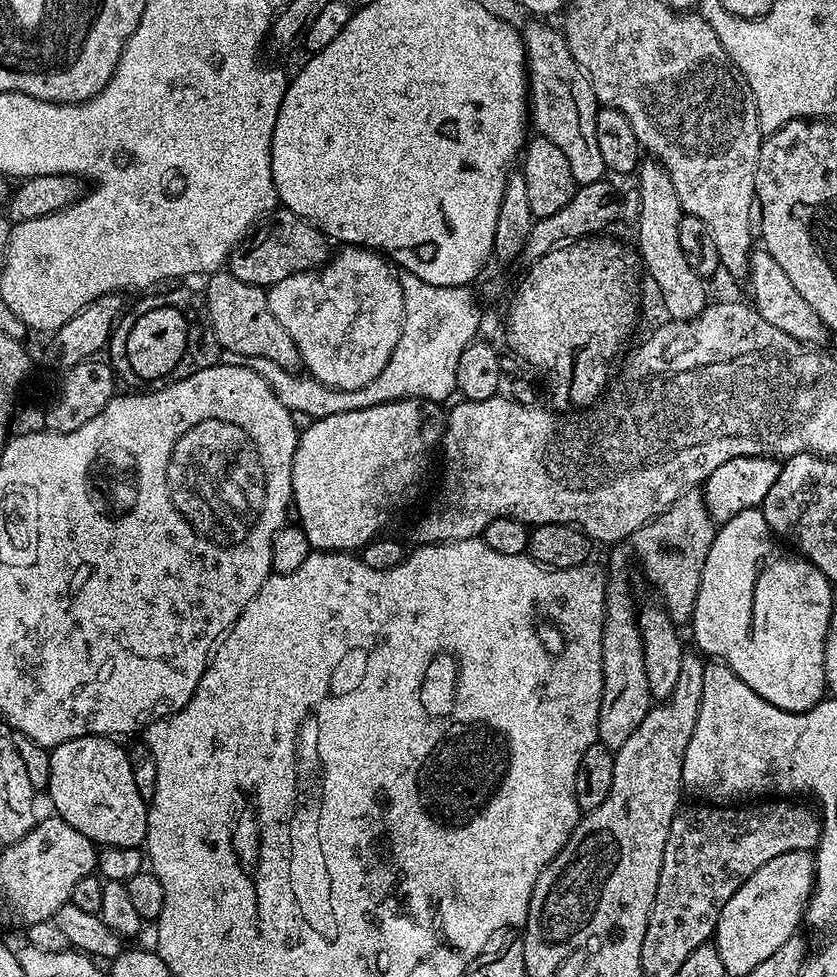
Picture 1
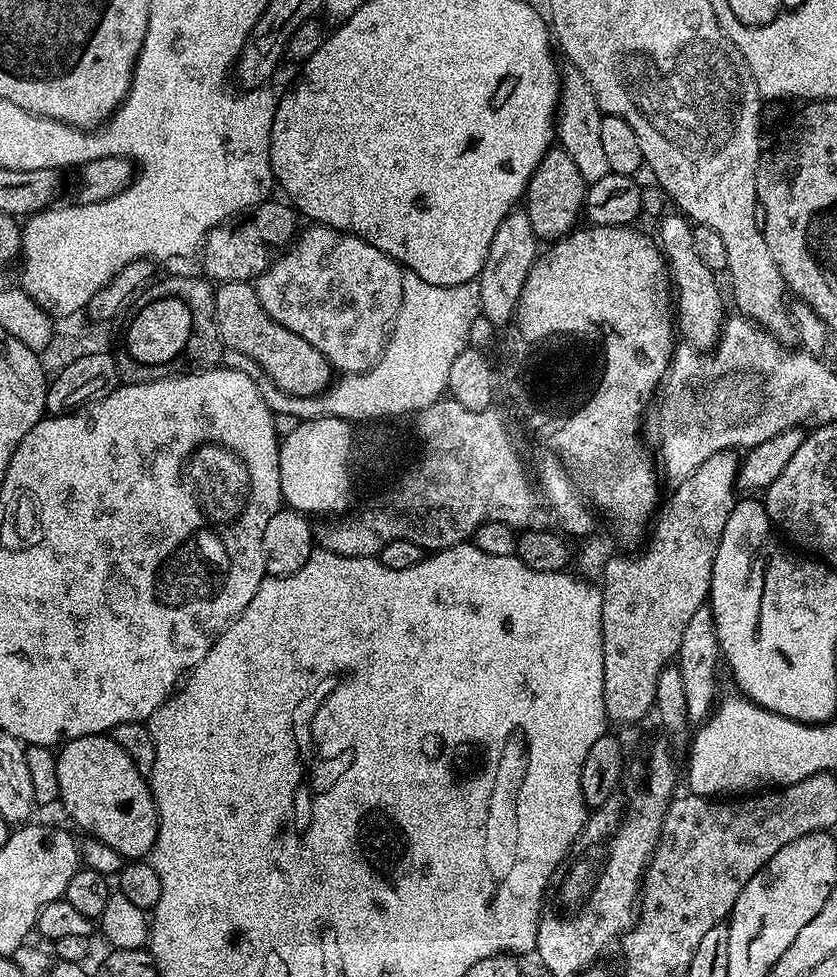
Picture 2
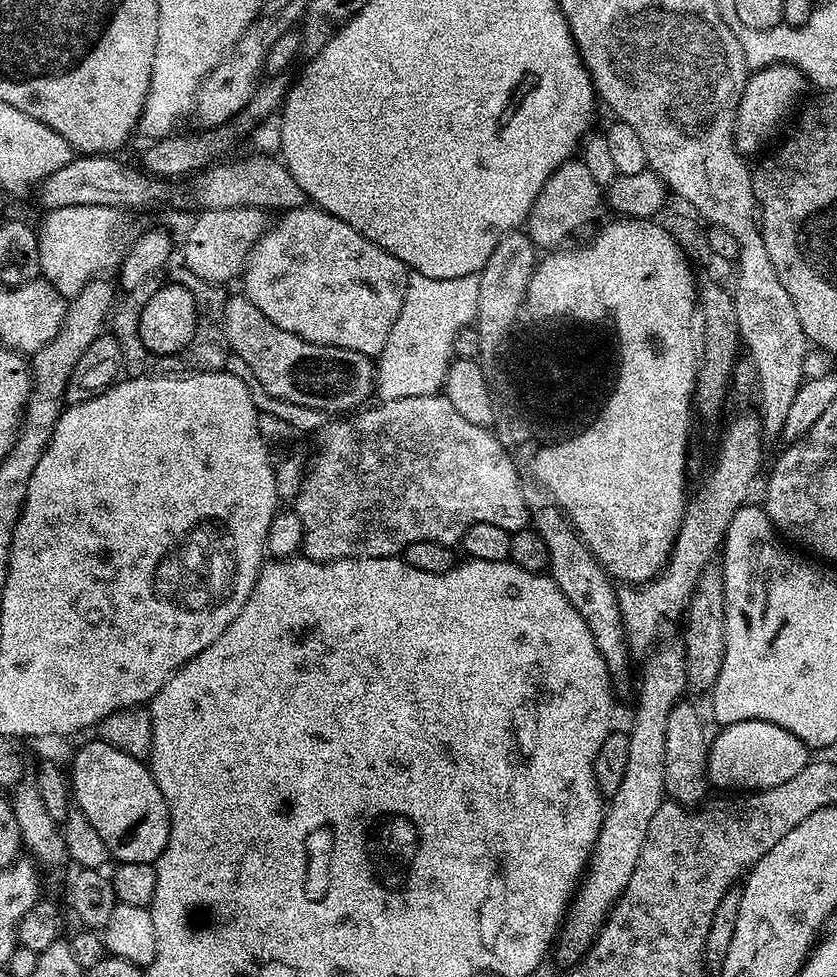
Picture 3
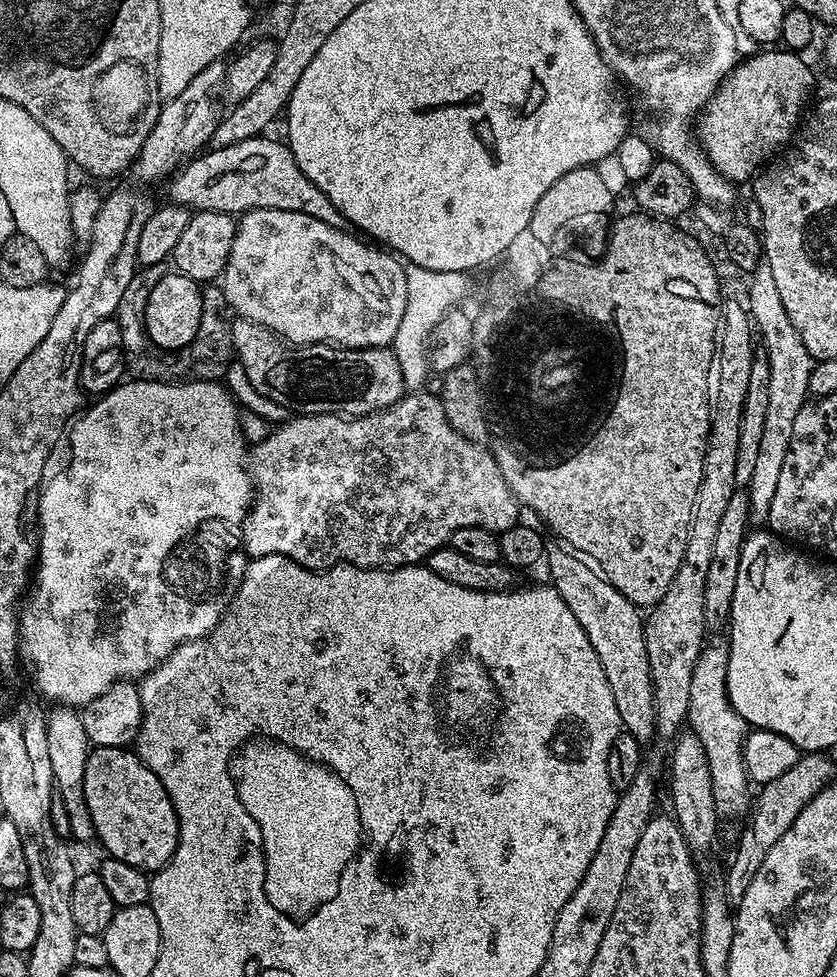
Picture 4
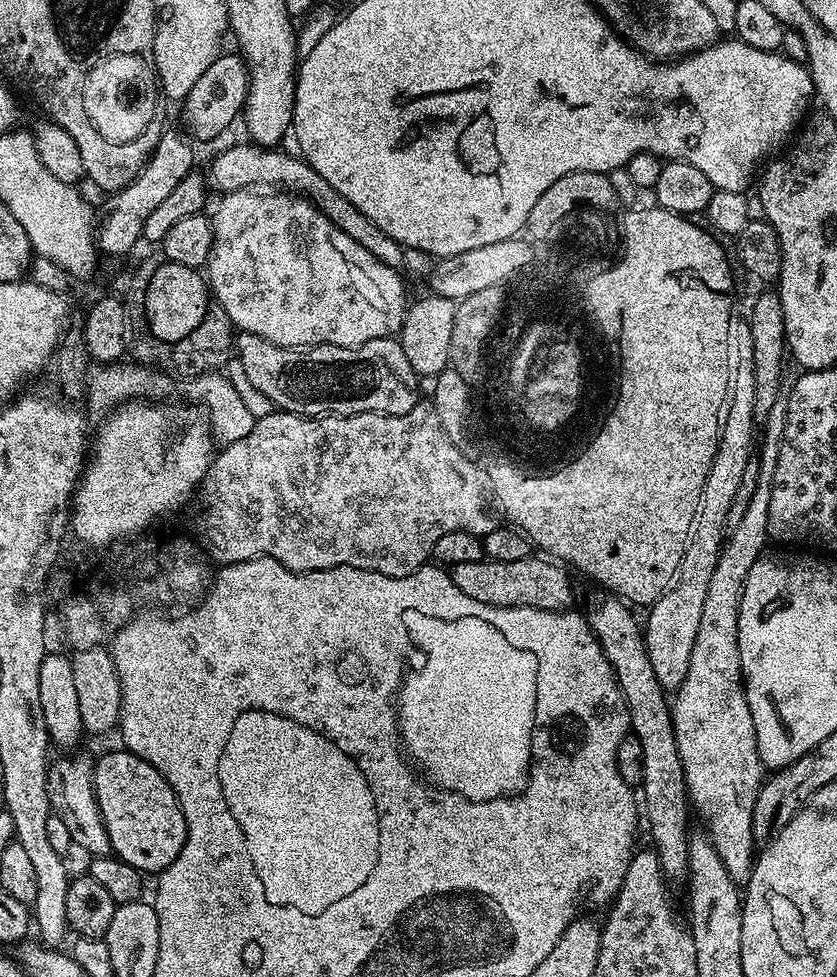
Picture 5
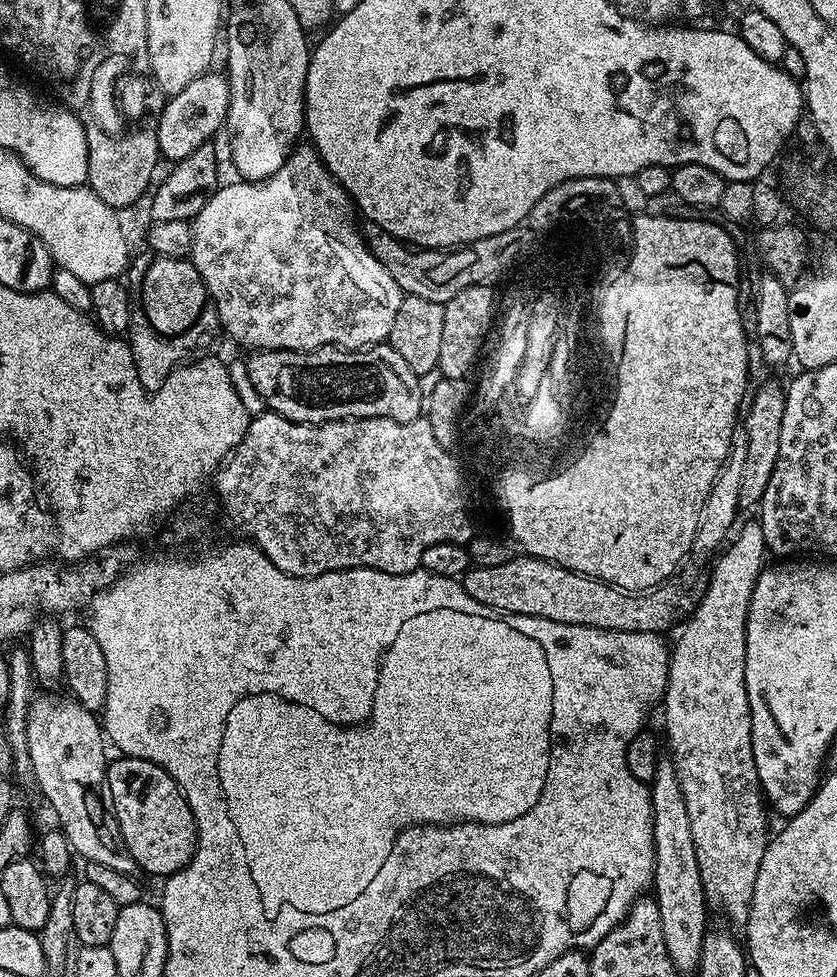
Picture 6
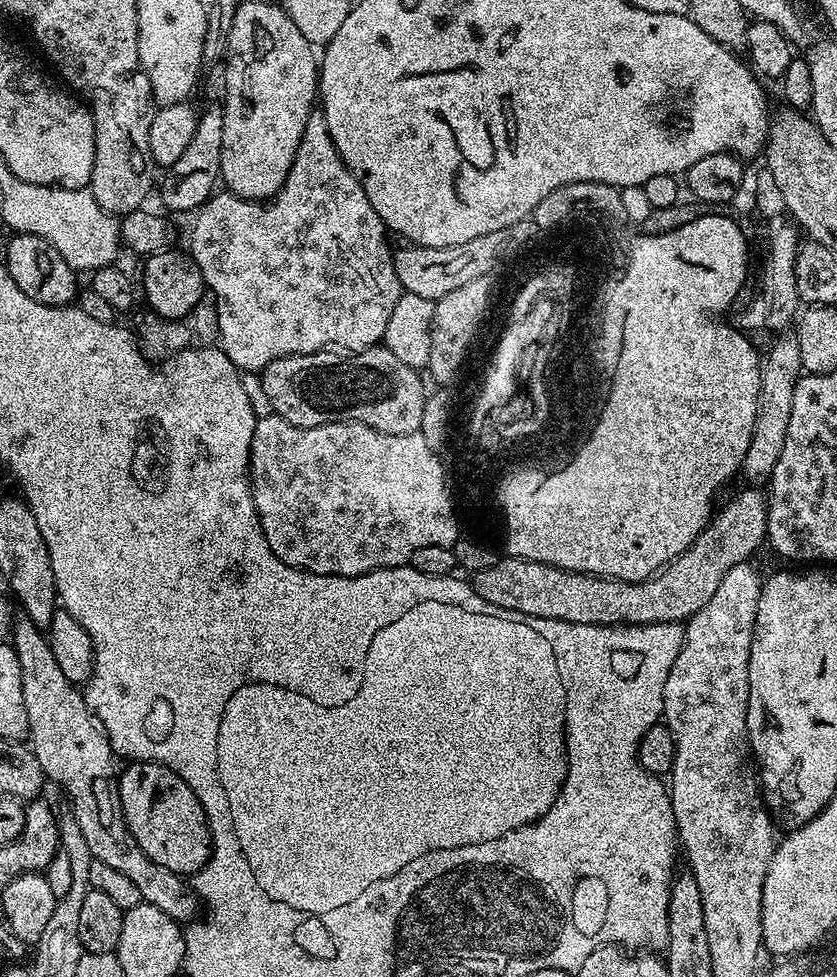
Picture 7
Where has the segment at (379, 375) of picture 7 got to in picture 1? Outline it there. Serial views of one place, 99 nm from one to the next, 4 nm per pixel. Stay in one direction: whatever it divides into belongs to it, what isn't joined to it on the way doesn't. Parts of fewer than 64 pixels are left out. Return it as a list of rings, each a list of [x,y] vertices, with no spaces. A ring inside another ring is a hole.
[[[227,270],[211,273],[207,280],[208,317],[206,317],[206,320],[212,326],[224,352],[233,352],[254,358],[270,358],[270,362],[278,362],[278,366],[293,370],[301,367],[298,346],[294,346],[294,338],[290,338],[290,334],[286,334],[282,322],[278,322],[278,318],[274,318],[274,314],[270,314],[270,302],[265,289],[241,282],[239,278],[234,278],[234,274]]]

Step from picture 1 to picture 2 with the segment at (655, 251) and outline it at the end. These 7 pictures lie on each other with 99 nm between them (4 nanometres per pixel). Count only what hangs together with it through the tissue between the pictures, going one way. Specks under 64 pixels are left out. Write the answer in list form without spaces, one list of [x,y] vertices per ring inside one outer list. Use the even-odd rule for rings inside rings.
[[[675,215],[668,216],[661,222],[660,236],[658,235],[660,250],[664,254],[664,261],[668,263],[668,275],[674,289],[674,324],[679,335],[680,332],[684,335],[682,337],[683,343],[689,344],[692,348],[697,348],[700,352],[707,352],[715,348],[720,340],[720,332],[724,329],[726,319],[724,300],[720,297],[719,286],[716,285],[717,273],[712,272],[710,266],[706,266],[706,262],[702,262],[702,258],[698,258],[698,254],[694,251],[693,225],[683,215]]]

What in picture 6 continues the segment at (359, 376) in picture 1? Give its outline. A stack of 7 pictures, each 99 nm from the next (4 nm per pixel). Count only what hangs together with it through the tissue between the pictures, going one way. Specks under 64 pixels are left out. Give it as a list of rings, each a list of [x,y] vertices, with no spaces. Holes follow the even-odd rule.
[[[304,142],[292,149],[288,160],[270,178],[265,180],[237,179],[236,184],[221,183],[215,194],[198,210],[192,226],[192,264],[202,274],[202,282],[208,287],[211,303],[215,305],[220,315],[220,327],[225,333],[229,332],[242,347],[247,350],[263,350],[269,348],[275,352],[309,352],[315,348],[335,346],[345,350],[371,348],[373,344],[383,344],[389,339],[391,326],[397,317],[399,304],[403,302],[405,293],[400,291],[398,282],[390,278],[386,266],[374,258],[368,244],[363,238],[357,213],[354,211],[352,199],[344,191],[341,184],[330,174],[328,167],[322,162],[311,143]]]

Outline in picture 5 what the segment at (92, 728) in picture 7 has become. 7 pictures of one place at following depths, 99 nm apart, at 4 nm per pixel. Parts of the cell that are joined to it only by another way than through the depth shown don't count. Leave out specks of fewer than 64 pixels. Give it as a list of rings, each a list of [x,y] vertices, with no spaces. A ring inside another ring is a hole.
[[[64,754],[61,760],[53,759],[48,770],[48,801],[52,803],[52,811],[55,815],[62,818],[62,822],[66,822],[66,826],[70,829],[70,838],[73,845],[77,849],[85,848],[86,851],[92,852],[93,857],[106,856],[112,852],[110,846],[110,838],[106,834],[106,826],[104,820],[100,816],[100,807],[96,801],[96,794],[92,791],[92,770],[94,767],[93,757],[88,756],[72,756],[76,754]]]

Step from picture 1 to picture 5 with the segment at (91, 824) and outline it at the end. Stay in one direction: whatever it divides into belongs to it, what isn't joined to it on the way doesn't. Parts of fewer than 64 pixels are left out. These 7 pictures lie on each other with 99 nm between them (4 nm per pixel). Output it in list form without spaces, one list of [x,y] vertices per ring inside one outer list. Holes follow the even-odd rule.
[[[119,751],[108,752],[101,760],[97,759],[92,770],[92,791],[96,794],[100,816],[104,820],[106,834],[117,860],[134,866],[141,874],[159,874],[166,866],[170,866],[170,862],[174,862],[174,858],[178,858],[186,842],[188,823],[170,782],[166,782],[166,778],[162,778],[162,774],[158,774],[150,762],[138,758],[133,752]]]

